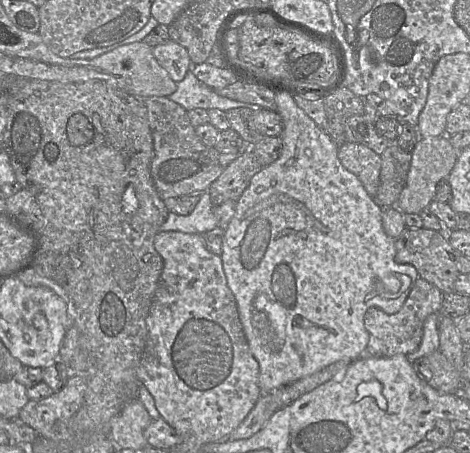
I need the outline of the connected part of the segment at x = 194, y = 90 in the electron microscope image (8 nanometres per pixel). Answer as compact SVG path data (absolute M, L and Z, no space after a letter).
M188 70L184 79L177 83L176 91L168 98L187 111L196 108L207 111L219 109L224 112L240 107L249 108L253 111L264 109L256 104L239 102L220 96L215 90L199 81L191 70Z

